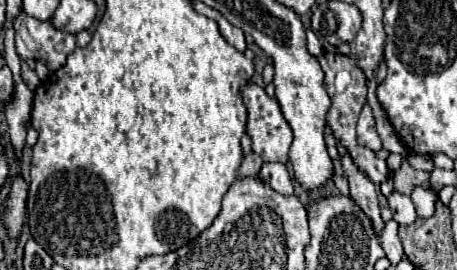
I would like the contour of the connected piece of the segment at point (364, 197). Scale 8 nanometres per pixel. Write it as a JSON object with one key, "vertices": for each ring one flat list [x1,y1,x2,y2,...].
{"vertices":[[337,145,339,149,339,155,341,155,341,167,345,171,345,175,349,177,349,187,351,187,351,199,361,207,361,211,371,219,373,223,373,229,375,229,375,235,381,237,381,231,385,229,385,221,381,219,379,215,379,201,377,201,377,193,375,193,375,187,373,183,369,181,367,175,363,175,353,159,349,157,349,153]]}

